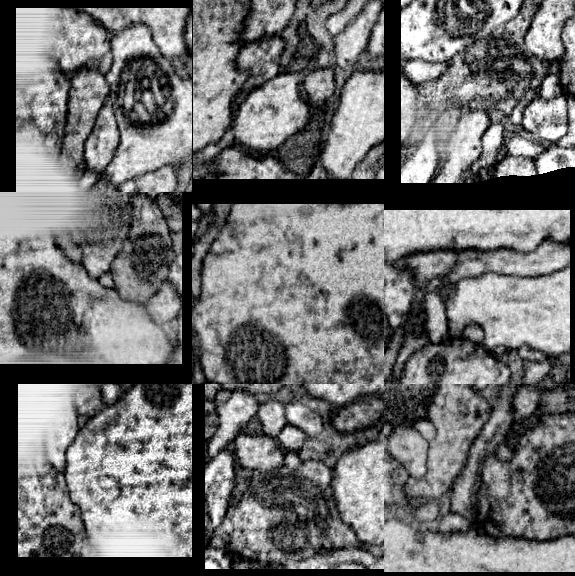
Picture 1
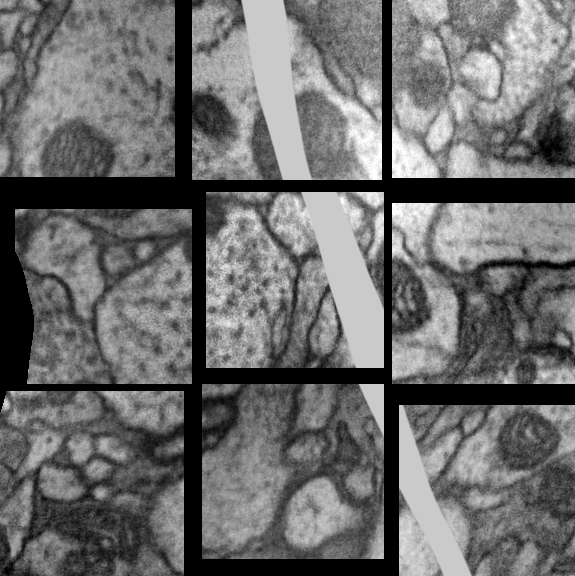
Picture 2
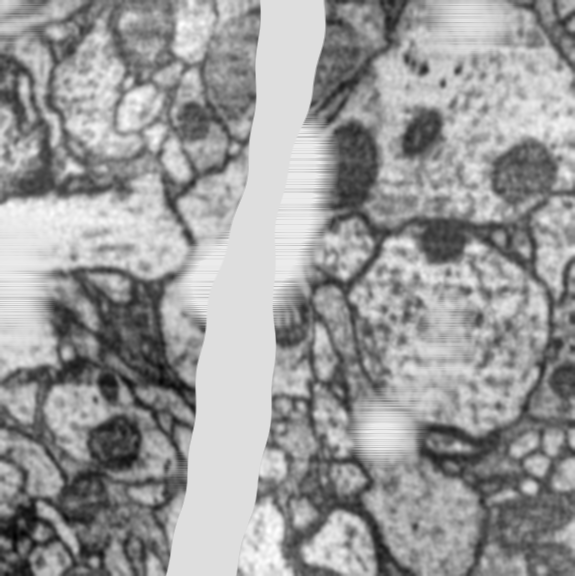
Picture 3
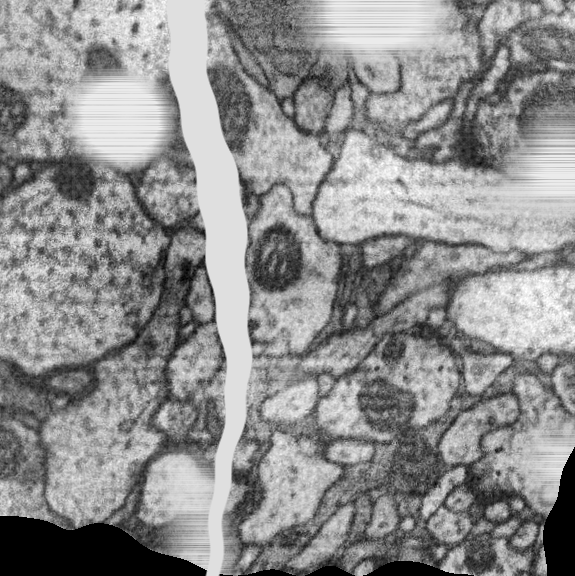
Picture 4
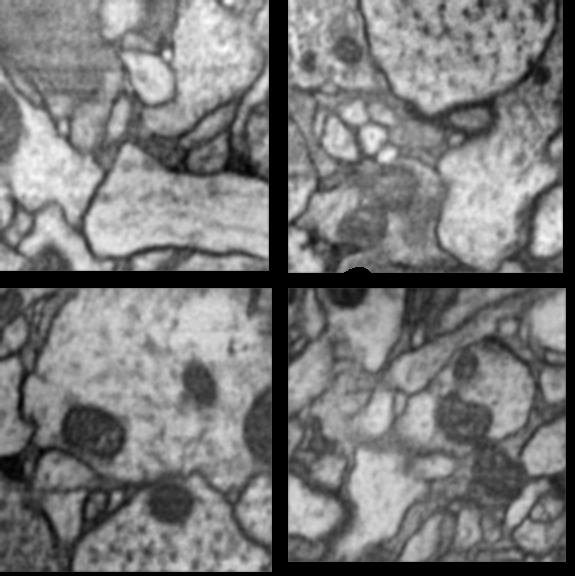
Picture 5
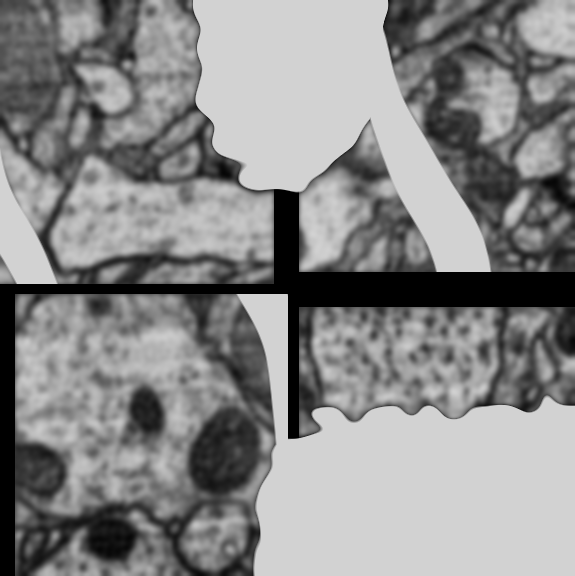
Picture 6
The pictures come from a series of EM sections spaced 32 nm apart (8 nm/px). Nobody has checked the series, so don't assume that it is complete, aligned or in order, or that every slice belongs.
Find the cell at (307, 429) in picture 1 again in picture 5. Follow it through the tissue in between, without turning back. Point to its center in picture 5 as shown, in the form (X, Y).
(380, 113)

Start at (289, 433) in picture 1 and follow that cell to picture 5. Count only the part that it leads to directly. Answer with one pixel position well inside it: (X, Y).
(373, 137)

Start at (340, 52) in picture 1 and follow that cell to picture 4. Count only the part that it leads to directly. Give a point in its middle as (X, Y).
(288, 408)

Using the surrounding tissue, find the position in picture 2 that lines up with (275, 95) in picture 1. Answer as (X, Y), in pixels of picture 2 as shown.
(317, 493)

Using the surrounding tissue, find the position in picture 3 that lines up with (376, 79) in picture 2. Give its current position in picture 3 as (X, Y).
(237, 109)

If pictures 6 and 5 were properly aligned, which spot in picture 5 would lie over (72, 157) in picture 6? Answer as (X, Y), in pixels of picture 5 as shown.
(110, 144)

